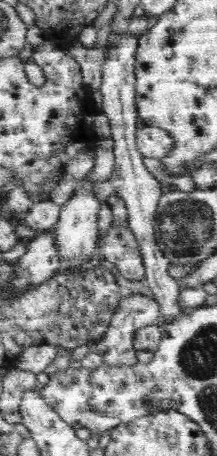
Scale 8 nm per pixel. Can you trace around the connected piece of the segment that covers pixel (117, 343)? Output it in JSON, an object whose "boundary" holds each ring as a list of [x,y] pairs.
{"boundary":[[[144,295],[123,296],[106,333],[101,337],[100,342],[94,344],[94,351],[102,356],[103,364],[112,368],[124,368],[124,366],[138,364],[137,350],[134,346],[136,332],[146,326],[156,325],[159,317],[160,309],[153,297]]]}

